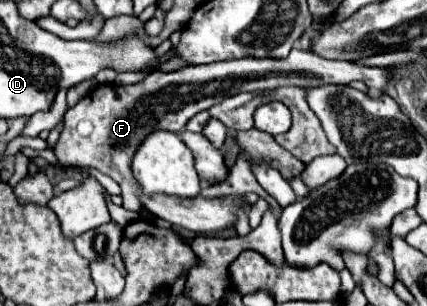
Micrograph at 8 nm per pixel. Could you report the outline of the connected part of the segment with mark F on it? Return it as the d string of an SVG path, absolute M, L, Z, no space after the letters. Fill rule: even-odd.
M291 49L285 59L255 59L245 57L237 61L221 61L207 65L191 65L171 73L149 73L135 85L99 85L89 97L83 97L77 105L65 113L59 141L53 149L57 161L69 167L69 157L89 157L89 167L115 179L123 189L123 207L139 213L142 205L137 195L137 181L131 173L131 161L137 147L157 129L181 131L185 123L199 111L221 103L225 97L241 91L265 91L277 87L303 87L303 85L347 85L353 79L363 81L369 89L383 91L389 85L387 67L365 67L349 61L329 61L317 53L305 53Z

